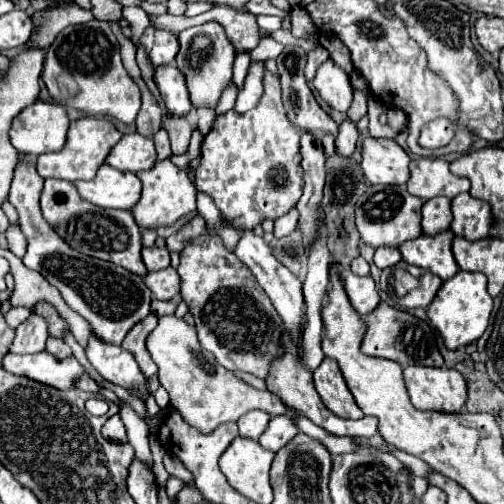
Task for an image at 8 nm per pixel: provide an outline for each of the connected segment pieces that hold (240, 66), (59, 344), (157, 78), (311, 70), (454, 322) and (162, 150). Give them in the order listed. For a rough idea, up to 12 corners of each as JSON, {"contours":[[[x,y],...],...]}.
{"contours":[[[239,51],[233,65],[233,81],[241,89],[249,67],[249,51]],[[57,337],[47,339],[47,351],[55,357],[71,355],[71,349]],[[157,67],[153,81],[165,107],[185,117],[191,97],[183,73]],[[317,45],[307,53],[305,77],[311,81],[317,67],[329,59],[329,51]],[[457,271],[427,315],[447,349],[477,341],[493,311],[483,273]],[[165,127],[155,133],[157,161],[171,155]]]}

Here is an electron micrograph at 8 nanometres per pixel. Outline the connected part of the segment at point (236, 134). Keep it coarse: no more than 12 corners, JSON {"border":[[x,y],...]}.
{"border":[[265,73],[259,105],[217,115],[195,187],[253,229],[303,193],[299,129]]}

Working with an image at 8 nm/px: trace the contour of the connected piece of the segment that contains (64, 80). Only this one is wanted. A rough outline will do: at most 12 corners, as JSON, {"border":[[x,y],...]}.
{"border":[[111,21],[63,29],[41,77],[59,105],[133,123]]}

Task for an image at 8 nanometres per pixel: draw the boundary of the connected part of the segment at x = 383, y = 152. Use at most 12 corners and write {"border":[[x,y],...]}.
{"border":[[395,139],[363,141],[371,183],[409,181],[409,155]]}

